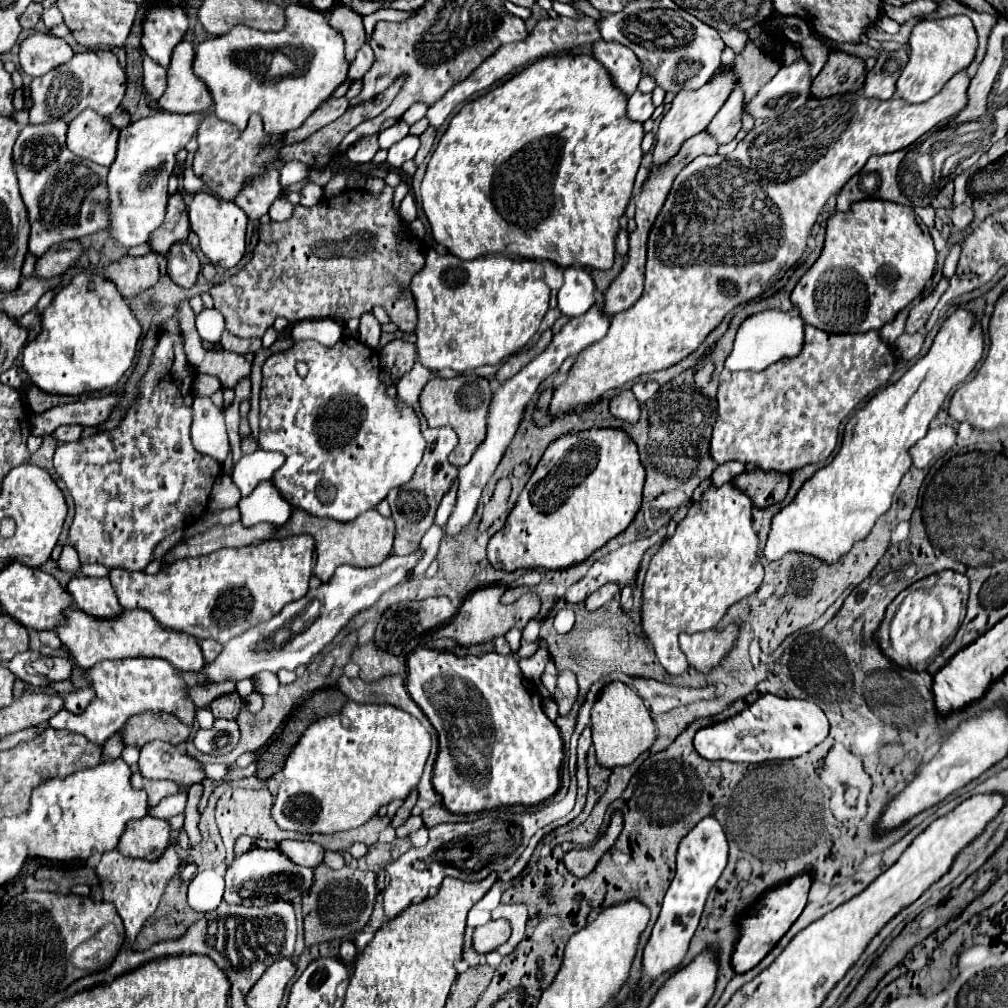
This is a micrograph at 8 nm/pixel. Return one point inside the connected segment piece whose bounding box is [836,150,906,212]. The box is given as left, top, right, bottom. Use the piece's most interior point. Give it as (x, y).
(878, 179)

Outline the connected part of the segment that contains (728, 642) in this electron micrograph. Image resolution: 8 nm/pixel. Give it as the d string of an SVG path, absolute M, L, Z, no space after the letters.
M738 622L726 626L722 632L708 630L700 634L682 634L682 648L688 656L688 664L698 672L710 672L712 666L718 666L720 660L728 654L730 646L736 642Z

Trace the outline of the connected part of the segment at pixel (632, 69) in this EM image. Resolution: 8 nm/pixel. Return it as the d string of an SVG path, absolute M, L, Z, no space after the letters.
M598 40L594 44L594 58L600 60L610 72L616 88L620 88L626 96L636 92L642 78L642 68L640 60L636 60L636 54L630 48L624 48L616 42Z

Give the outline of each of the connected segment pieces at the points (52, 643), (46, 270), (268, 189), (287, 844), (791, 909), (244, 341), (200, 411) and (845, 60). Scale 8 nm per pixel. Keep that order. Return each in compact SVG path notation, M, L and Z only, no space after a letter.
M44 630L44 632L40 632L40 642L44 646L50 646L50 648L62 648L56 630Z
M62 242L62 244L52 246L44 256L40 256L36 260L34 276L42 278L42 280L60 276L64 270L74 266L80 252L82 252L82 246L78 242Z
M272 166L272 170L268 170L266 176L254 178L252 182L246 184L246 188L236 198L236 204L246 212L250 220L258 220L260 216L268 214L268 208L278 194L280 194L278 170Z
M284 840L280 842L280 850L296 864L302 866L320 866L324 860L324 848L316 842L298 842L298 840Z
M802 874L802 876L796 876L796 878L792 878L792 880L788 880L788 882L762 894L758 904L740 922L742 936L740 936L736 950L734 950L734 956L732 956L732 964L734 964L736 972L748 972L752 966L756 966L776 946L776 942L788 932L792 922L800 916L802 908L806 906L810 882L812 882L812 876Z
M224 330L220 344L224 350L236 352L236 354L248 354L248 352L256 352L262 348L262 342L258 338L238 338L238 336L230 334L228 330Z
M194 398L194 422L192 422L192 444L198 452L224 462L230 452L224 414L218 410L210 398Z
M830 50L828 62L814 78L812 96L826 98L832 94L856 92L862 88L866 76L866 62L842 50Z

